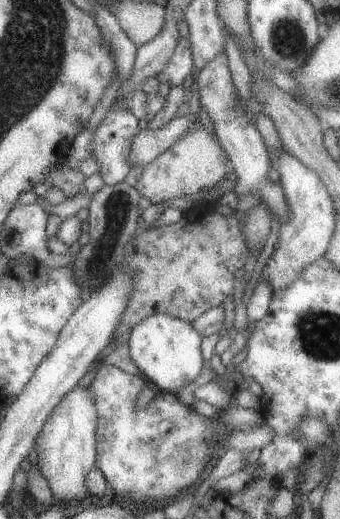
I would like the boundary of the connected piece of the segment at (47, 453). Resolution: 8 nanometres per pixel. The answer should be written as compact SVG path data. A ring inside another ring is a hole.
M75 385L58 400L58 404L48 414L44 426L36 434L34 446L37 462L35 466L48 482L48 488L55 501L80 502L89 495L84 486L84 478L95 464L96 418L98 416L96 416L92 394L88 392L88 388Z

